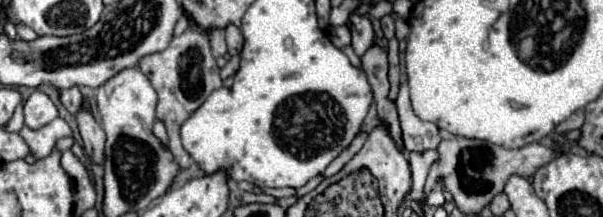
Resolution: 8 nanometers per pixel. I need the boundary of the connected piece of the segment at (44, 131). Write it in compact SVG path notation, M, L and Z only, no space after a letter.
M57 117L51 123L39 127L39 129L29 129L27 125L23 125L19 135L29 145L29 151L31 151L29 155L33 155L35 159L41 159L41 157L47 157L53 151L55 143L61 137L69 137L71 129L69 129L69 125L61 117Z

